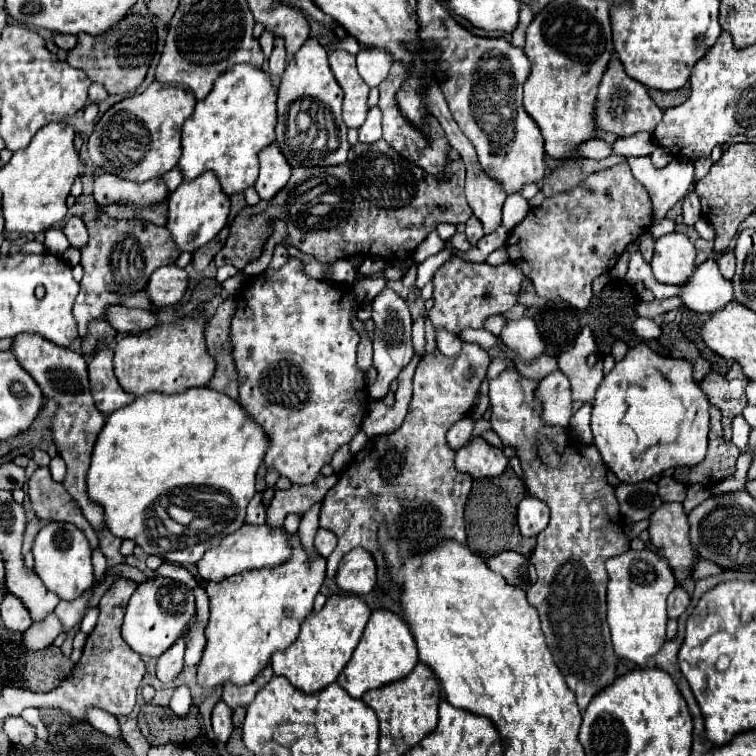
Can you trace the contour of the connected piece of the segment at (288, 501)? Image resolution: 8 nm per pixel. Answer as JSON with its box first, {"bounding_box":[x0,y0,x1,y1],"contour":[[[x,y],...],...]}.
{"bounding_box":[267,475,337,527],"contour":[[[319,475],[319,479],[315,479],[311,485],[293,485],[287,491],[275,489],[275,497],[271,499],[267,513],[267,525],[283,527],[283,519],[287,513],[303,517],[315,503],[321,503],[325,499],[327,491],[337,483],[337,479],[337,475]]]}

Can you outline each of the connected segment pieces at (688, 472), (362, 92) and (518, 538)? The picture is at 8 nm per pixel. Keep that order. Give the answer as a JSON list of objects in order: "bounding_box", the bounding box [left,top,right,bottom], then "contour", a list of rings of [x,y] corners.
[{"bounding_box":[673,407,739,487],"contour":[[[711,407],[711,431],[709,431],[709,449],[705,459],[695,467],[677,467],[673,479],[683,485],[695,485],[703,483],[705,487],[711,487],[729,475],[735,473],[735,461],[739,455],[739,449],[723,439],[721,429],[721,413],[717,407]]]},{"bounding_box":[329,49,369,129],"contour":[[[335,49],[329,53],[329,65],[331,71],[341,85],[345,97],[343,97],[343,123],[349,129],[359,129],[365,123],[367,117],[367,95],[369,85],[361,79],[357,73],[355,57],[349,55],[343,49]]]},{"bounding_box":[465,467,537,559],"contour":[[[507,467],[501,477],[485,477],[475,479],[473,489],[469,493],[467,505],[465,505],[465,525],[467,525],[467,547],[489,559],[493,555],[499,555],[503,551],[517,551],[521,555],[531,555],[537,539],[535,537],[523,537],[517,527],[517,503],[525,497],[527,489],[523,479],[515,475],[511,467]]]}]

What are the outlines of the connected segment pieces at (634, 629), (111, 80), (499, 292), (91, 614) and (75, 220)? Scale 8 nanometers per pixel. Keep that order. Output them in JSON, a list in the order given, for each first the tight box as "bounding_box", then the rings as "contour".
[{"bounding_box":[605,549,677,667],"contour":[[[653,549],[643,551],[625,551],[623,555],[611,557],[605,561],[609,583],[607,583],[607,625],[611,631],[613,651],[619,659],[629,659],[639,667],[645,667],[647,661],[661,649],[665,641],[667,611],[665,601],[669,591],[677,585],[675,575]]]},{"bounding_box":[67,15,155,95],"contour":[[[127,15],[119,25],[103,35],[91,37],[79,33],[79,43],[67,53],[71,67],[83,69],[93,83],[103,85],[111,95],[123,95],[137,89],[147,73],[147,67],[155,53],[155,25],[147,15]]]},{"bounding_box":[429,255,525,335],"contour":[[[453,255],[437,269],[433,277],[435,291],[429,319],[435,331],[445,329],[453,335],[459,335],[463,329],[483,329],[491,315],[505,315],[517,305],[517,295],[523,279],[525,277],[521,275],[521,269],[513,267],[513,263],[491,267],[487,263],[467,263],[459,255]]]},{"bounding_box":[81,607,99,635],"contour":[[[91,607],[91,609],[85,613],[83,621],[81,621],[81,631],[89,635],[89,633],[93,631],[95,623],[97,623],[97,617],[99,617],[99,607]]]},{"bounding_box":[63,217,89,247],"contour":[[[71,217],[63,229],[63,233],[67,235],[69,243],[73,247],[85,247],[89,243],[89,233],[87,233],[87,227],[83,223],[83,219],[79,217]]]}]

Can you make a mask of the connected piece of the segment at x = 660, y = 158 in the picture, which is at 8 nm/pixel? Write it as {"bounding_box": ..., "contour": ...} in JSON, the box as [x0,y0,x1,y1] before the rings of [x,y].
{"bounding_box":[651,147,673,169],"contour":[[[655,147],[655,151],[651,153],[651,163],[659,169],[664,168],[671,159],[673,159],[673,155],[663,147]]]}

